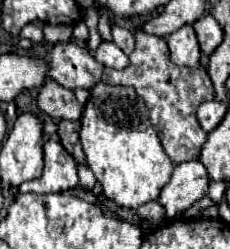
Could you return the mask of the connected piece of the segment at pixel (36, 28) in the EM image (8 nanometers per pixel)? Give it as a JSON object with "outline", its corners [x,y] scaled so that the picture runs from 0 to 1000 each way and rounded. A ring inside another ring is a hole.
{"outline":[[[117,96],[117,104],[91,120],[83,145],[126,153],[143,177],[161,177],[161,169],[187,161],[187,129],[178,129],[178,104],[170,104],[170,96]]]}

